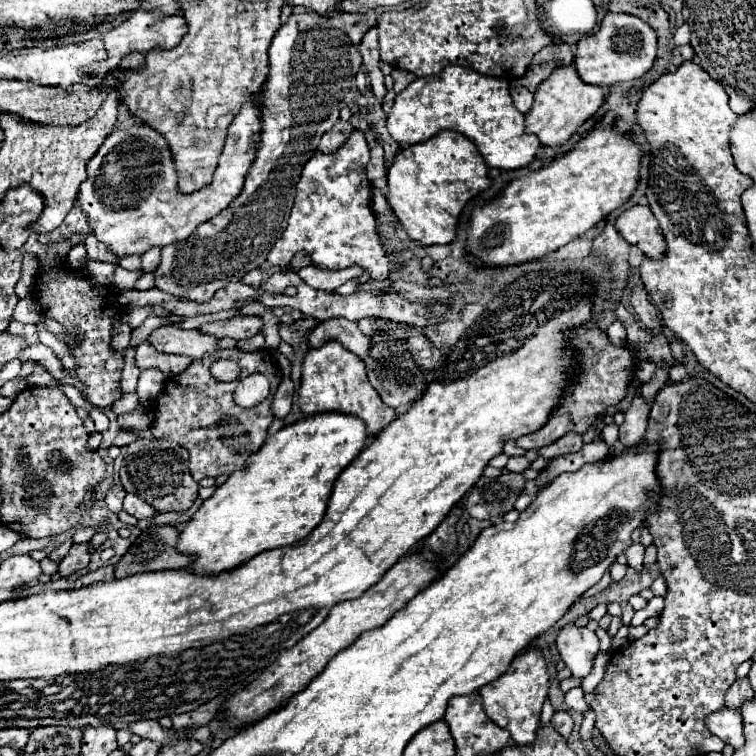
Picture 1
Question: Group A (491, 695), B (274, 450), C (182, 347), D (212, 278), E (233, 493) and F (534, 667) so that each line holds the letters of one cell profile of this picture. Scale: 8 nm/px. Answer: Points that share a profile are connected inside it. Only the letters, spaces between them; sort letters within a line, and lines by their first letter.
A F
B E
C
D

